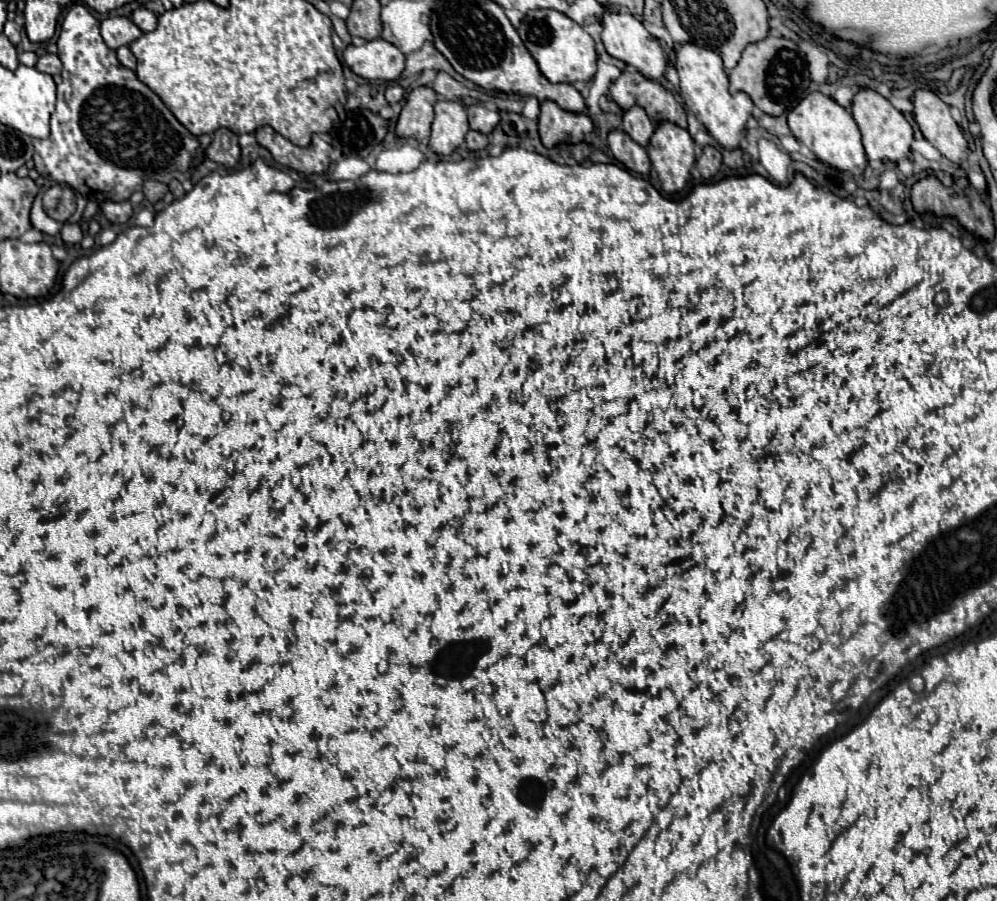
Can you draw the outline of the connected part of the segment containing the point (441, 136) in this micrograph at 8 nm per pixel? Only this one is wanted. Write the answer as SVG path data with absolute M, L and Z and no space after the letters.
M437 101L435 103L435 121L433 121L433 131L431 131L429 147L437 155L451 155L459 145L463 145L467 131L469 131L467 111L465 111L465 107L461 103L457 103L457 101Z

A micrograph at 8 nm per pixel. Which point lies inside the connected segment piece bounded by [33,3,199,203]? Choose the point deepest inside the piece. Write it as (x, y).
(110, 132)

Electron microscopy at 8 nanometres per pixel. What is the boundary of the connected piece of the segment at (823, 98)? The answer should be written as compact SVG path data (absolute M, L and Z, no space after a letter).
M809 93L793 111L787 115L789 129L797 141L801 141L819 161L833 165L839 171L849 171L851 175L863 175L867 169L867 157L861 145L861 133L853 115L843 109L837 101L823 93Z

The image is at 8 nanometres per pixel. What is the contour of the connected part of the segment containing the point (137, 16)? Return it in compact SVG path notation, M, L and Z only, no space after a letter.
M135 9L133 11L133 23L143 31L143 33L149 33L149 31L153 31L155 27L157 27L157 15L155 13L151 13L151 11L147 11L147 9Z

